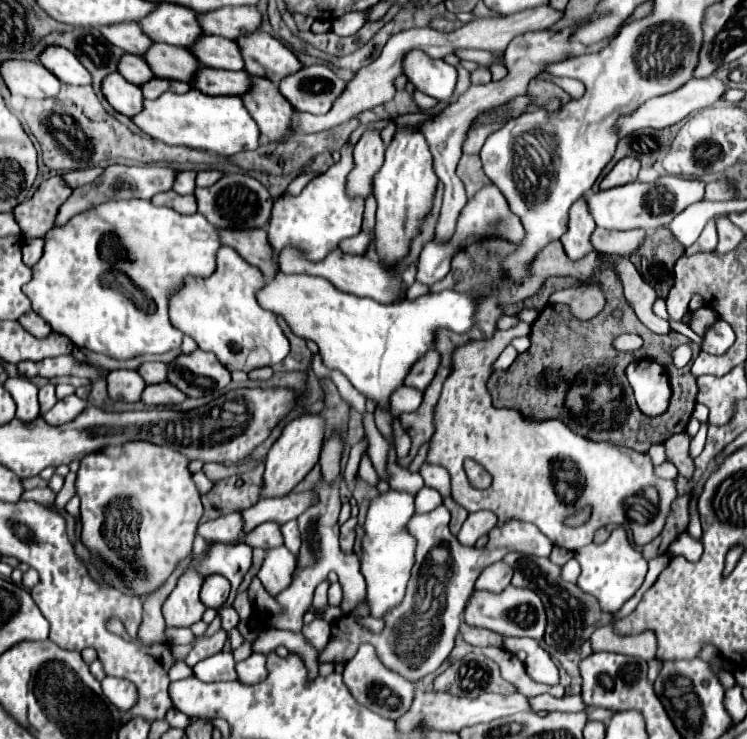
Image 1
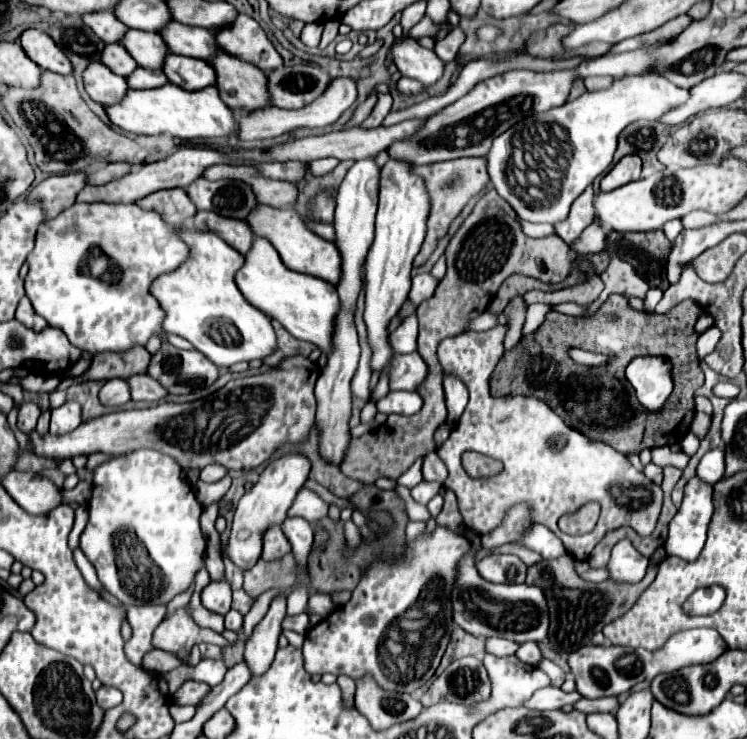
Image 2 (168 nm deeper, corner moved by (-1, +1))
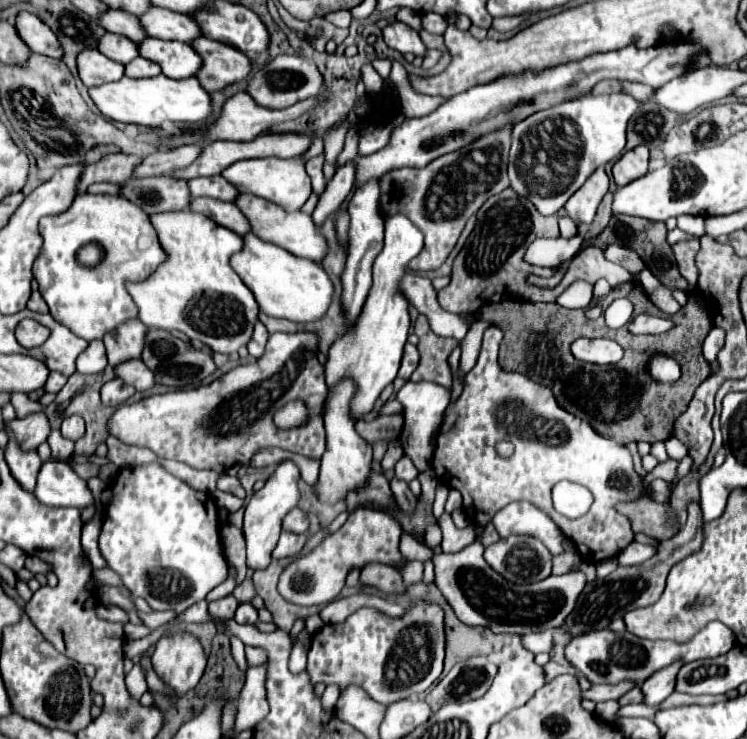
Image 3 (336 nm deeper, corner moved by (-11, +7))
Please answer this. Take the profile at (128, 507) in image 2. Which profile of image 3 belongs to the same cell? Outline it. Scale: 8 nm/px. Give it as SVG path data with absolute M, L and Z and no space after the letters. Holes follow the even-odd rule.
M159 462L129 466L117 474L99 536L99 550L107 566L121 576L133 598L147 600L153 610L175 610L181 614L191 604L203 600L227 576L227 564L219 546L215 502L211 502L207 492L193 490L169 474Z

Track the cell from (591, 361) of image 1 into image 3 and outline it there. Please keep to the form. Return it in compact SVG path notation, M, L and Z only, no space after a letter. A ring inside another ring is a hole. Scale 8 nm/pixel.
M637 282L623 284L615 288L607 300L603 300L603 306L609 306L611 300L615 298L629 298L635 304L635 314L653 314L661 318L673 320L673 328L667 332L669 338L661 336L635 336L627 328L611 330L605 324L605 318L591 320L585 316L585 310L569 310L559 306L557 302L551 304L519 304L517 300L503 300L497 304L487 304L483 306L481 318L497 324L505 338L501 342L499 350L499 364L505 372L519 372L527 376L529 380L547 386L553 390L557 402L561 408L571 412L573 416L579 416L581 420L589 422L601 436L611 438L621 444L629 442L639 442L645 440L649 444L667 440L673 436L673 424L675 418L679 418L679 410L687 410L687 404L693 398L693 392L697 386L711 376L711 366L705 360L701 348L703 340L713 328L711 316L703 304L701 298L689 296L687 304L677 312L677 314L663 314L651 300L649 296L641 290ZM587 336L587 338L611 338L617 344L623 346L625 356L619 360L619 364L611 366L597 366L597 364L585 364L573 358L569 346L573 340ZM651 344L651 346L647 346ZM657 352L673 356L681 364L681 378L679 382L673 384L659 384L647 374L647 362L649 356ZM683 406L683 408L681 408ZM671 410L671 416L669 416ZM651 422L651 430L647 424Z

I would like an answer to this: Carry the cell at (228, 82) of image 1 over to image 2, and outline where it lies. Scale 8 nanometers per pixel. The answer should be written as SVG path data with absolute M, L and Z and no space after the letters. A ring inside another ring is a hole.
M167 54L163 60L167 80L183 90L201 90L215 84L215 72L205 60Z

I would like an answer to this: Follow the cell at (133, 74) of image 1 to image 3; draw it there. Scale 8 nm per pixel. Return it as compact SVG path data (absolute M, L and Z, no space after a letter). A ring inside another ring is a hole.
M105 34L99 40L99 52L103 52L107 58L119 62L119 64L127 64L135 58L139 58L139 48L135 42L131 42L129 38L123 38L119 34Z

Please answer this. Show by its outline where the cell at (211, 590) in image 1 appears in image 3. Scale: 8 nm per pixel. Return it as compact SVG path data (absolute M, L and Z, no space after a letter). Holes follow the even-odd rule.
M229 594L229 596L225 596L225 598L213 600L213 602L209 604L209 612L211 612L213 616L217 616L217 618L233 618L237 606L239 606L237 598L235 598L233 594Z

